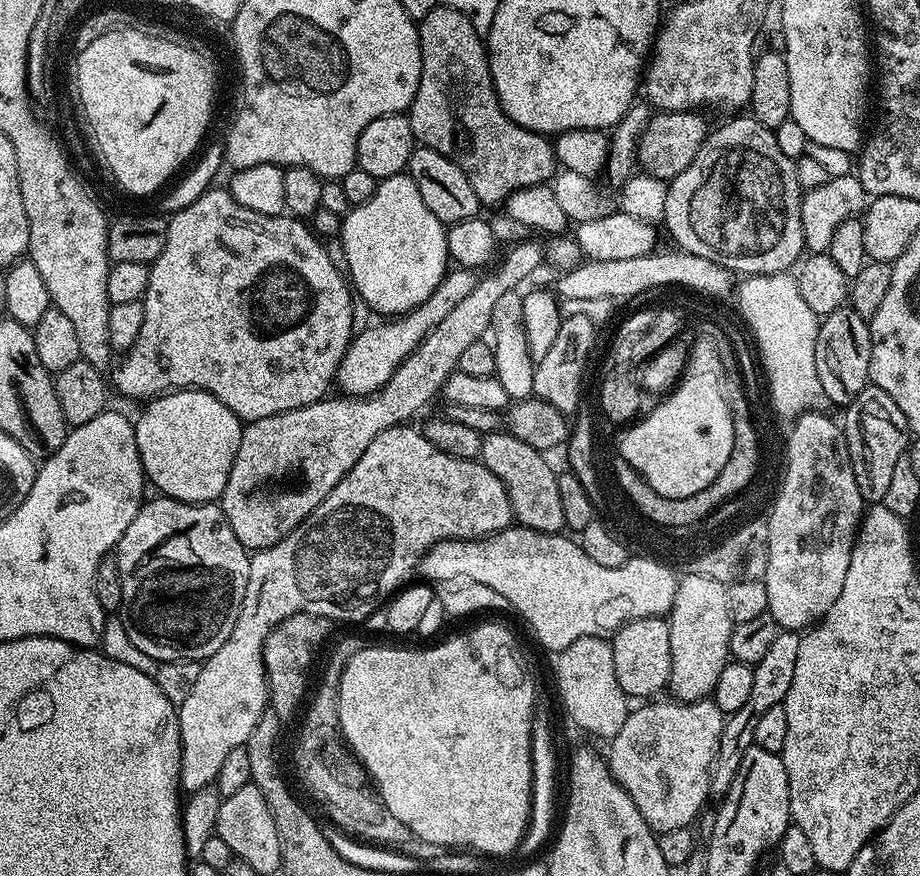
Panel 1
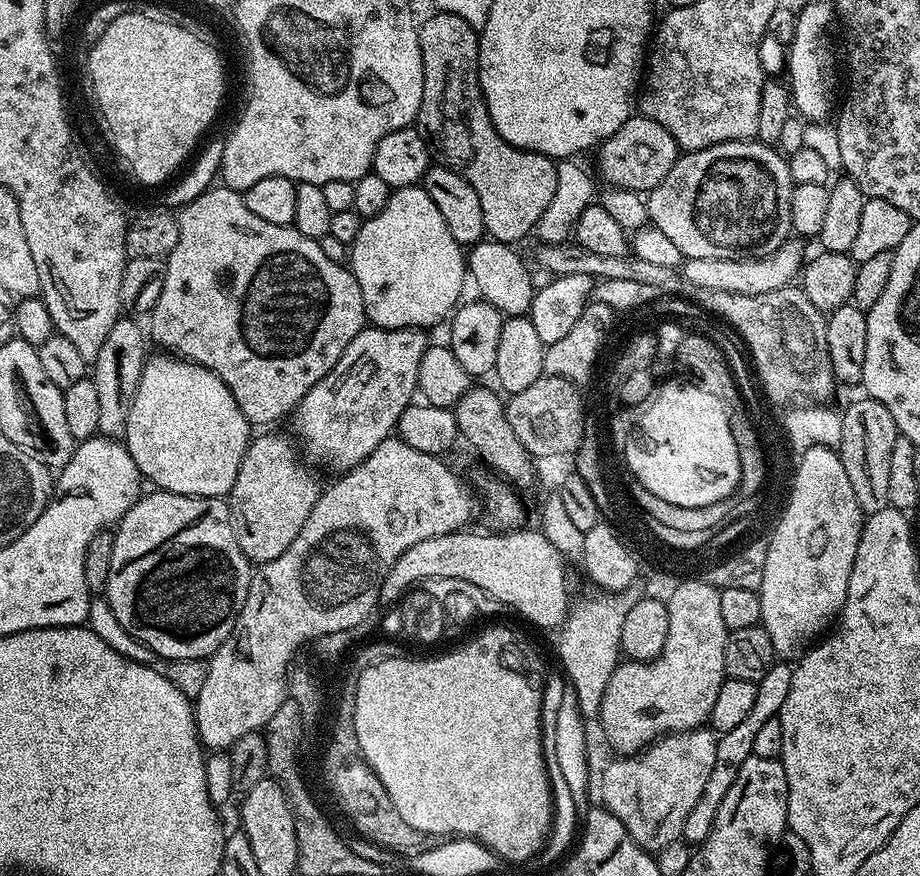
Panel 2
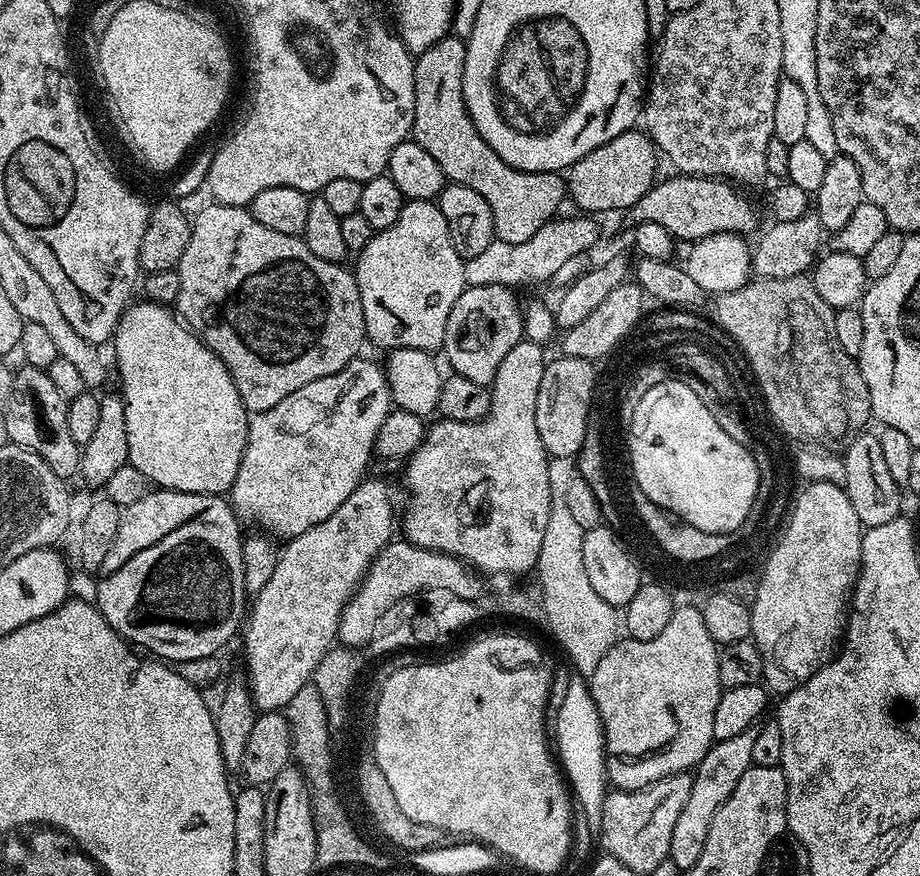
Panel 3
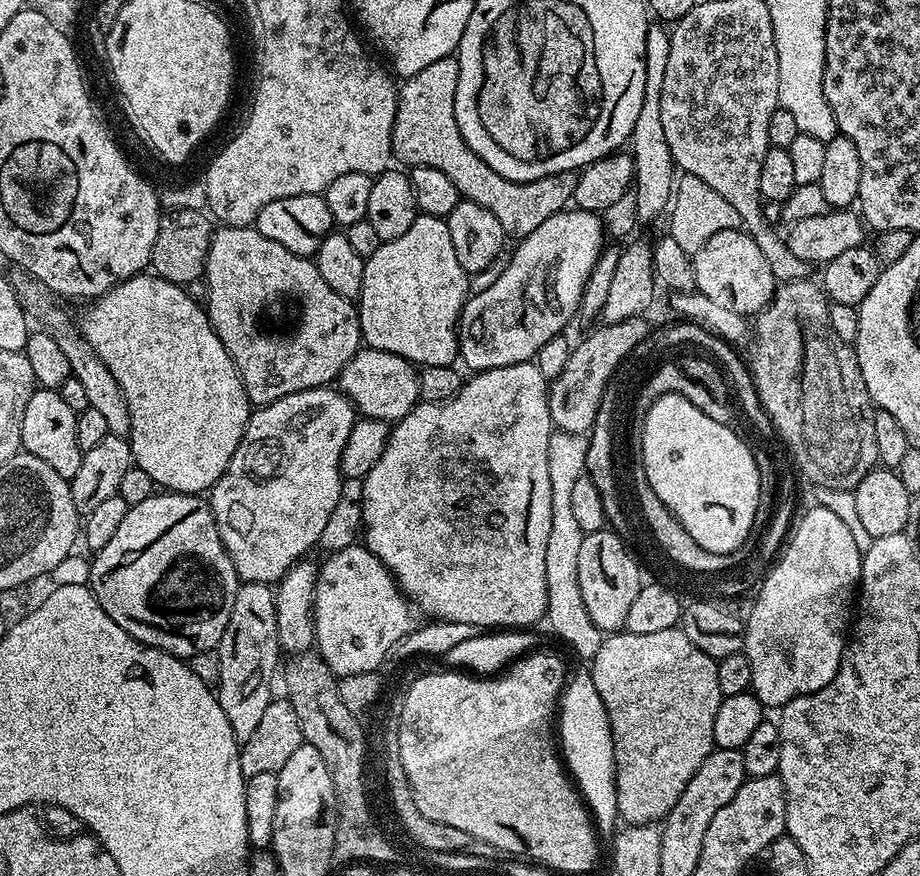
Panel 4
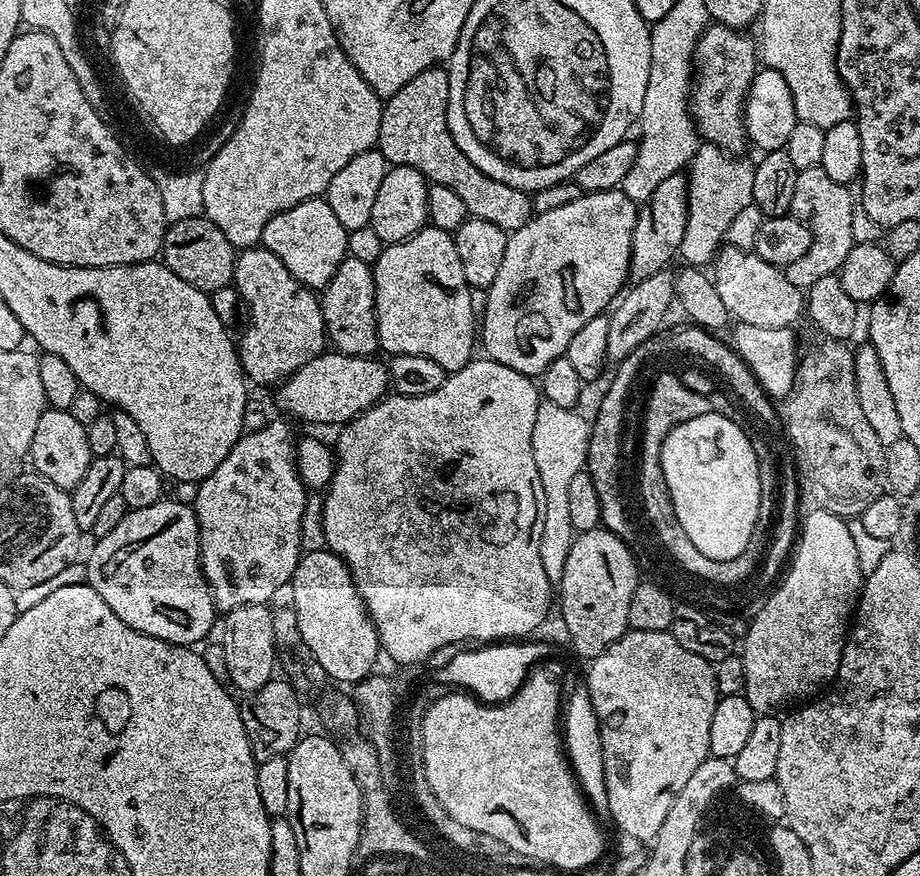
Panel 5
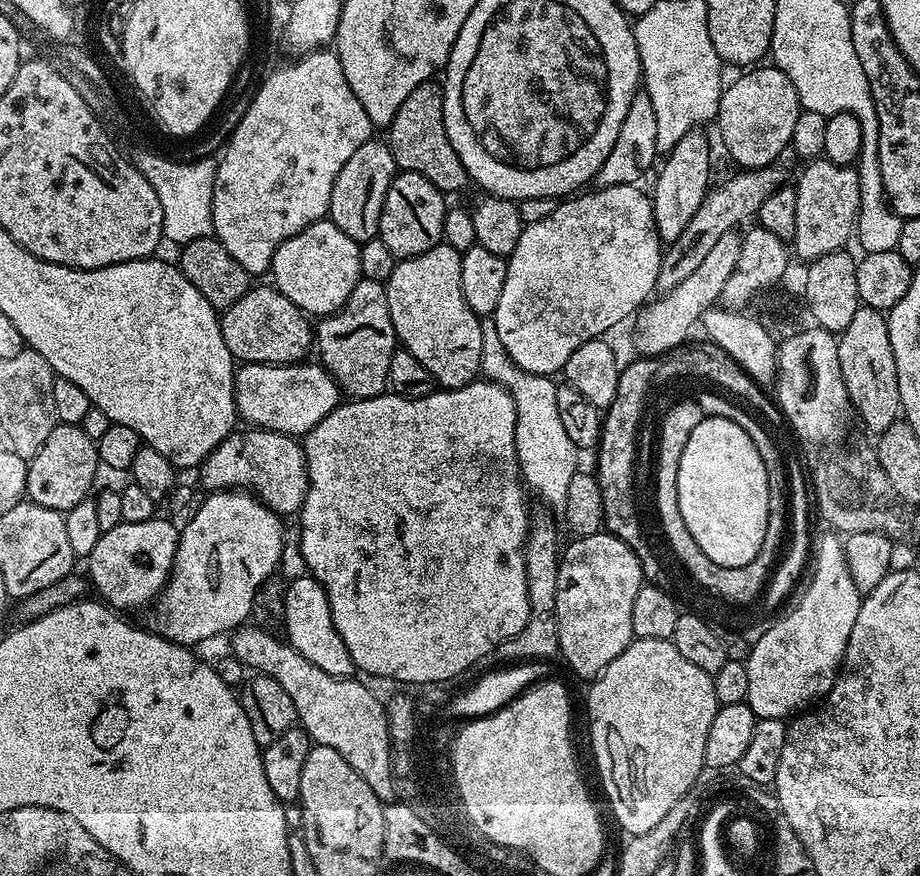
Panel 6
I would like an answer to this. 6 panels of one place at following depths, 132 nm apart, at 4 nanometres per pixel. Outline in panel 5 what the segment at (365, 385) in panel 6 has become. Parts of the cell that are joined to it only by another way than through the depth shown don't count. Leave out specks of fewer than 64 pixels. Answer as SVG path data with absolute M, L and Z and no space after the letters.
M345 256L334 278L322 289L320 309L324 311L324 331L331 347L347 356L377 355L380 348L376 325L376 287L372 265L353 256Z

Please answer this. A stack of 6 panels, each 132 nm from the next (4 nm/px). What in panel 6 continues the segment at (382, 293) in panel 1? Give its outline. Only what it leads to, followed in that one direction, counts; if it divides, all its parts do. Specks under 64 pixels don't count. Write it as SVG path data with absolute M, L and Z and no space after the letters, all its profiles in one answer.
M438 243L426 254L418 254L401 259L394 266L390 278L386 281L386 298L390 306L390 322L394 322L396 339L407 352L414 354L426 370L436 380L441 389L461 388L477 379L482 358L482 326L481 317L466 306L466 298L462 298L462 266L460 253L446 243Z

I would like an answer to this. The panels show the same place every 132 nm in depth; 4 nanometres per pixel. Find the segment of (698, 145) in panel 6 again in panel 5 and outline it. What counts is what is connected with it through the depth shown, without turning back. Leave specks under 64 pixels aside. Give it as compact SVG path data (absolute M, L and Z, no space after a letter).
M677 174L666 178L658 185L652 197L646 202L648 217L636 221L633 232L632 257L629 259L629 273L633 281L645 280L669 267L668 263L680 250L680 243L686 232L688 216L688 181Z

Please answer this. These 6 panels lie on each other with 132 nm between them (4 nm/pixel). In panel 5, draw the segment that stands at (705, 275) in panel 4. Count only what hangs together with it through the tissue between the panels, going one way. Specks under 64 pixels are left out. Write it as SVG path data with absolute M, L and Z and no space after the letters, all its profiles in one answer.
M729 244L719 249L719 252L716 254L712 264L712 277L715 282L716 289L718 290L718 294L721 295L722 302L725 303L729 315L739 323L758 326L759 329L784 329L793 327L795 325L794 322L799 318L799 316L803 315L806 306L806 298L803 289L798 284L796 284L796 282L790 276L787 277L783 272L785 271L781 267L766 262L760 256L756 255L756 253L738 249Z

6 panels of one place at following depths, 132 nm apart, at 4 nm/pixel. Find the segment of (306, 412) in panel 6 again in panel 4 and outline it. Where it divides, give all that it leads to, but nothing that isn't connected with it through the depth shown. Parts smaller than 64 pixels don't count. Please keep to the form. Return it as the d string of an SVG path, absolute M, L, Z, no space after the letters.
M367 346L346 362L338 377L339 391L354 405L361 417L395 422L410 414L420 400L420 378L417 365L398 354Z

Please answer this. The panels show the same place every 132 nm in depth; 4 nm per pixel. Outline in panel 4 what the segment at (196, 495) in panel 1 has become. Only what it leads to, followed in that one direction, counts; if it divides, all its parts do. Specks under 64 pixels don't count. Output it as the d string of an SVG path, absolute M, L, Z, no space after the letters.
M141 274L132 276L120 284L114 285L106 294L96 297L87 305L88 309L78 319L78 331L82 339L94 350L94 354L102 360L106 370L114 374L118 386L122 386L122 394L126 394L126 406L130 406L130 418L132 419L132 435L130 443L132 446L132 459L135 467L146 470L150 474L153 485L169 492L183 492L185 494L204 494L211 489L213 484L226 470L234 450L238 450L242 434L248 425L250 415L250 401L242 378L218 334L212 329L212 323L208 317L205 305L201 301L190 298L187 287L175 284L169 280L163 280L155 274Z

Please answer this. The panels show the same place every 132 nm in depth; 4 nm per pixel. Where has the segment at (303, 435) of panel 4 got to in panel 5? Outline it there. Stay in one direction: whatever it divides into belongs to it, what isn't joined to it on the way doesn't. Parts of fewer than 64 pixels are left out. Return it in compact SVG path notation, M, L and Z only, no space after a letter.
M287 419L284 420L272 420L269 424L262 425L257 432L250 433L251 431L249 431L247 434L241 435L238 443L230 450L230 454L226 454L226 458L222 458L222 462L218 462L216 469L213 470L205 480L199 481L197 487L200 489L196 492L194 507L196 509L196 517L200 523L200 564L204 567L204 577L212 591L212 598L216 603L216 607L224 614L230 613L240 606L268 604L269 601L271 601L271 596L274 595L283 584L285 587L285 585L291 581L294 570L298 566L298 562L302 555L300 531L302 530L304 512L308 509L310 503L310 497L308 497L310 496L310 492L309 489L304 487L304 484L300 480L300 471L296 469L294 436L292 440L291 428L293 425L289 423Z

